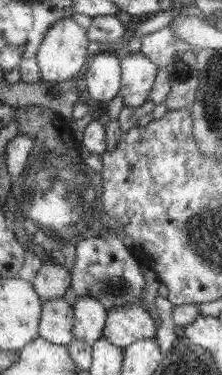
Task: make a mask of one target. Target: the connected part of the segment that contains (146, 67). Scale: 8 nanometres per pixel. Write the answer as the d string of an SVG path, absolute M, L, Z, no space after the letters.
M140 51L119 55L121 65L120 97L124 106L140 107L149 99L159 66L152 63Z

